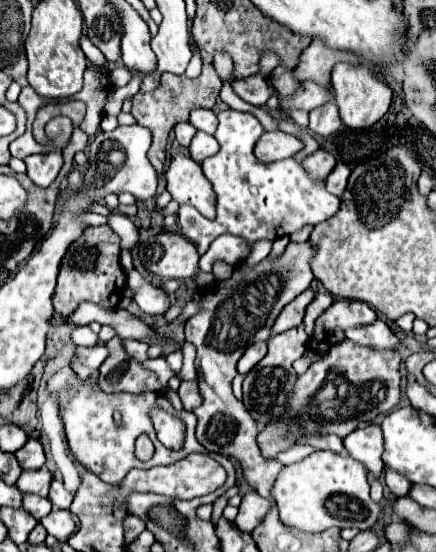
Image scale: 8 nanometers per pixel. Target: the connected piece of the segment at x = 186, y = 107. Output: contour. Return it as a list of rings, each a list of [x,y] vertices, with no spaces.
[[[183,79],[183,83],[163,83],[151,91],[151,93],[137,93],[133,95],[131,103],[131,115],[135,117],[135,121],[143,127],[147,127],[151,133],[153,133],[153,143],[151,143],[151,149],[149,149],[149,161],[151,165],[155,167],[157,175],[163,173],[163,165],[165,165],[165,147],[167,147],[167,137],[171,133],[171,129],[181,123],[181,121],[187,121],[189,119],[189,113],[193,109],[211,109],[215,105],[215,99],[217,99],[219,93],[201,93],[201,97],[197,97],[197,79]]]

